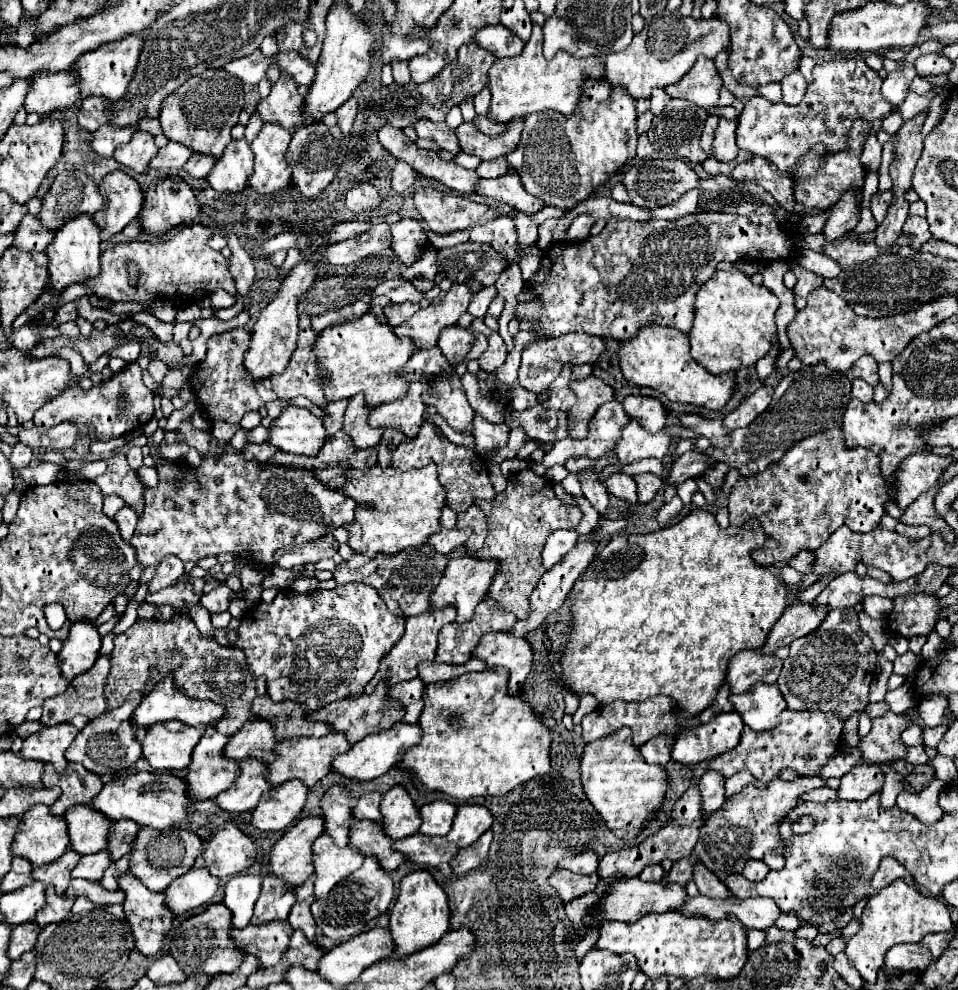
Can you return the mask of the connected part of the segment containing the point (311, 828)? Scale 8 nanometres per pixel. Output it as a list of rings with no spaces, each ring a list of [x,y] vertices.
[[[308,816],[298,820],[272,848],[268,872],[288,886],[300,886],[312,874],[312,844],[322,834],[324,820]]]

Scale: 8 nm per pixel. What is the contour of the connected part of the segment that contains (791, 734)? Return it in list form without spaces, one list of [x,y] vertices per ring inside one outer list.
[[[784,710],[780,714],[780,724],[766,732],[756,732],[748,726],[742,730],[742,740],[738,746],[724,756],[718,756],[716,760],[708,762],[710,770],[716,770],[724,774],[726,778],[736,772],[750,772],[754,778],[762,782],[770,782],[778,778],[778,772],[784,768],[792,768],[802,776],[814,776],[820,766],[824,766],[836,752],[836,746],[840,742],[844,724],[836,720],[830,712],[808,712],[808,710]]]

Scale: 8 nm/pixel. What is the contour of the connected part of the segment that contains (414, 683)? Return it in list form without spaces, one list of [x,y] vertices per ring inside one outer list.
[[[414,678],[404,684],[396,684],[396,688],[390,688],[390,696],[398,700],[404,706],[404,718],[402,722],[416,724],[418,716],[422,712],[422,692],[424,692],[424,682]]]

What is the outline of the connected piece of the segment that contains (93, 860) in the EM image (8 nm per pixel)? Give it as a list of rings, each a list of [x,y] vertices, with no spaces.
[[[106,850],[82,856],[80,862],[76,864],[76,868],[72,870],[72,878],[84,878],[84,880],[90,880],[90,882],[98,882],[100,876],[104,874],[104,870],[110,864],[112,864],[112,860],[108,860]]]

